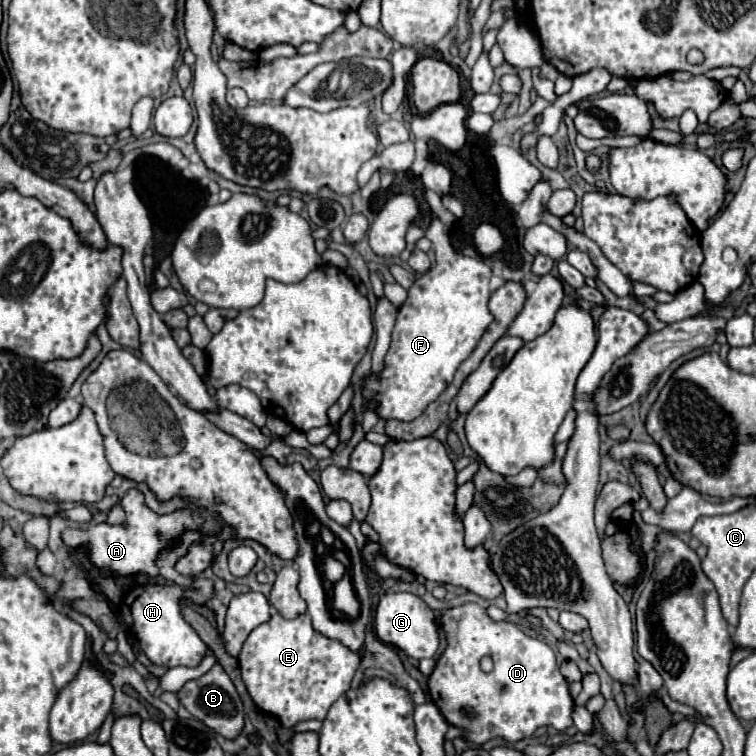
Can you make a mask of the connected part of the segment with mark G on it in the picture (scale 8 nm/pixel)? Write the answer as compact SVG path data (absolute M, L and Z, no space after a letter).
M385 593L375 607L375 633L385 645L395 645L409 657L423 659L433 657L439 649L439 633L435 627L435 613L411 593Z

